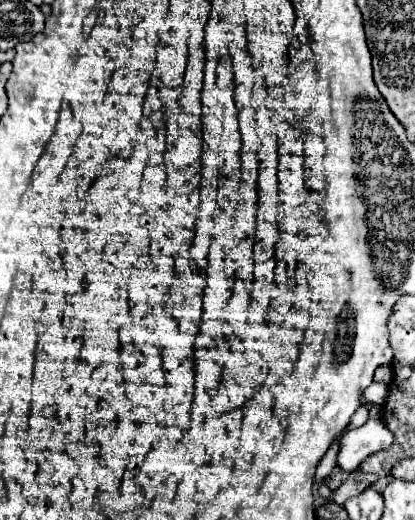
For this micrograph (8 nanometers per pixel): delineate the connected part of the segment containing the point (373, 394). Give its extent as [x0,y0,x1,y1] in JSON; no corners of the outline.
[362,383,388,405]

